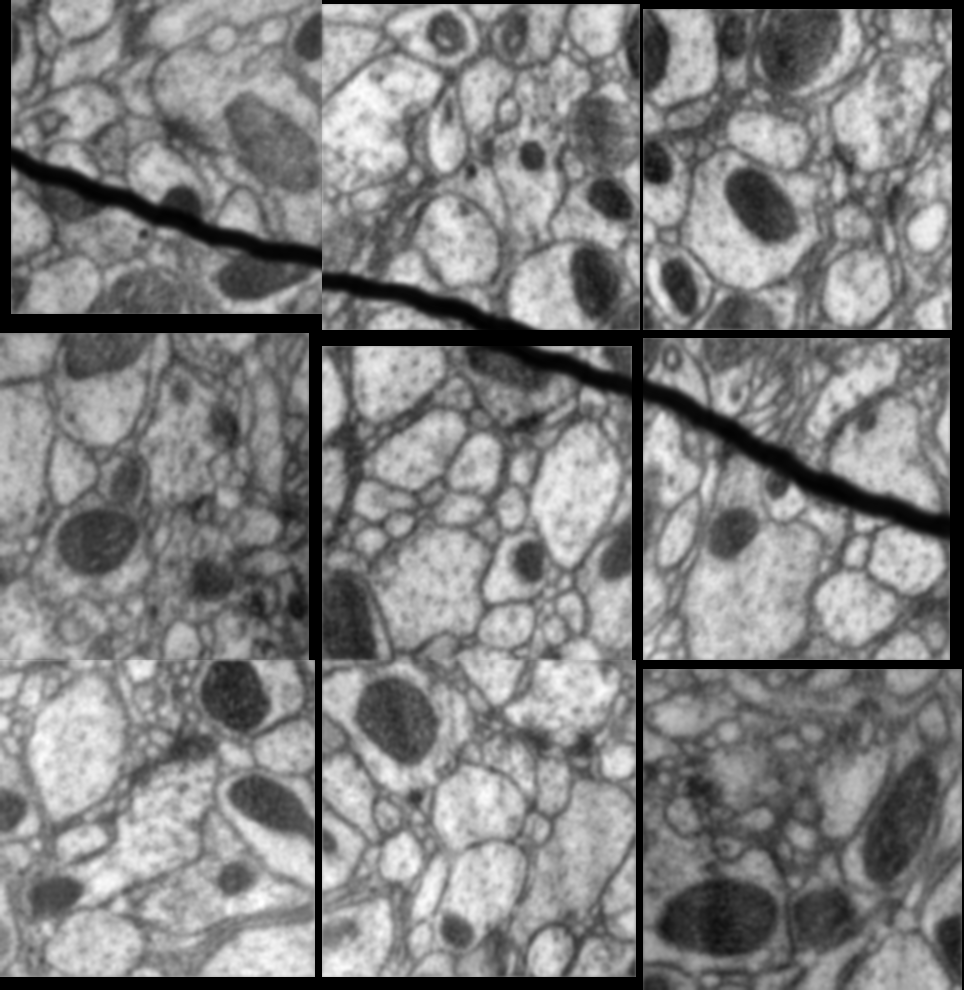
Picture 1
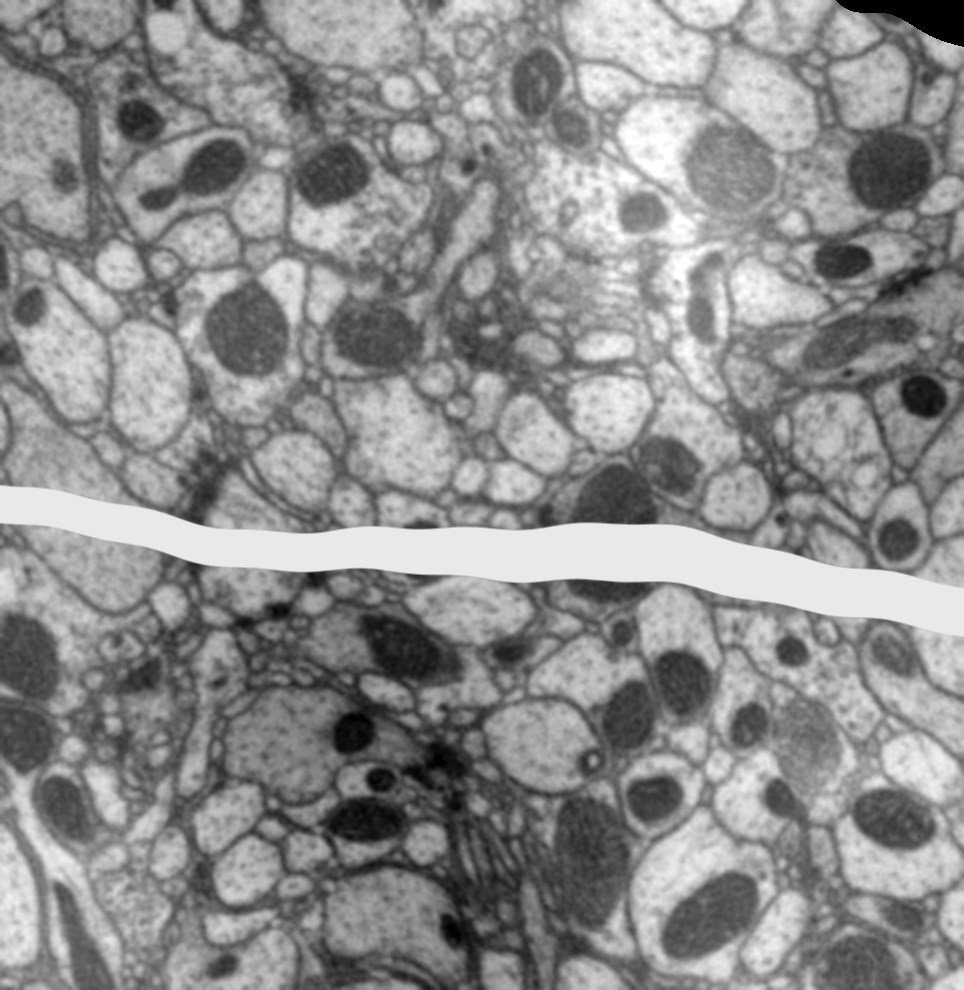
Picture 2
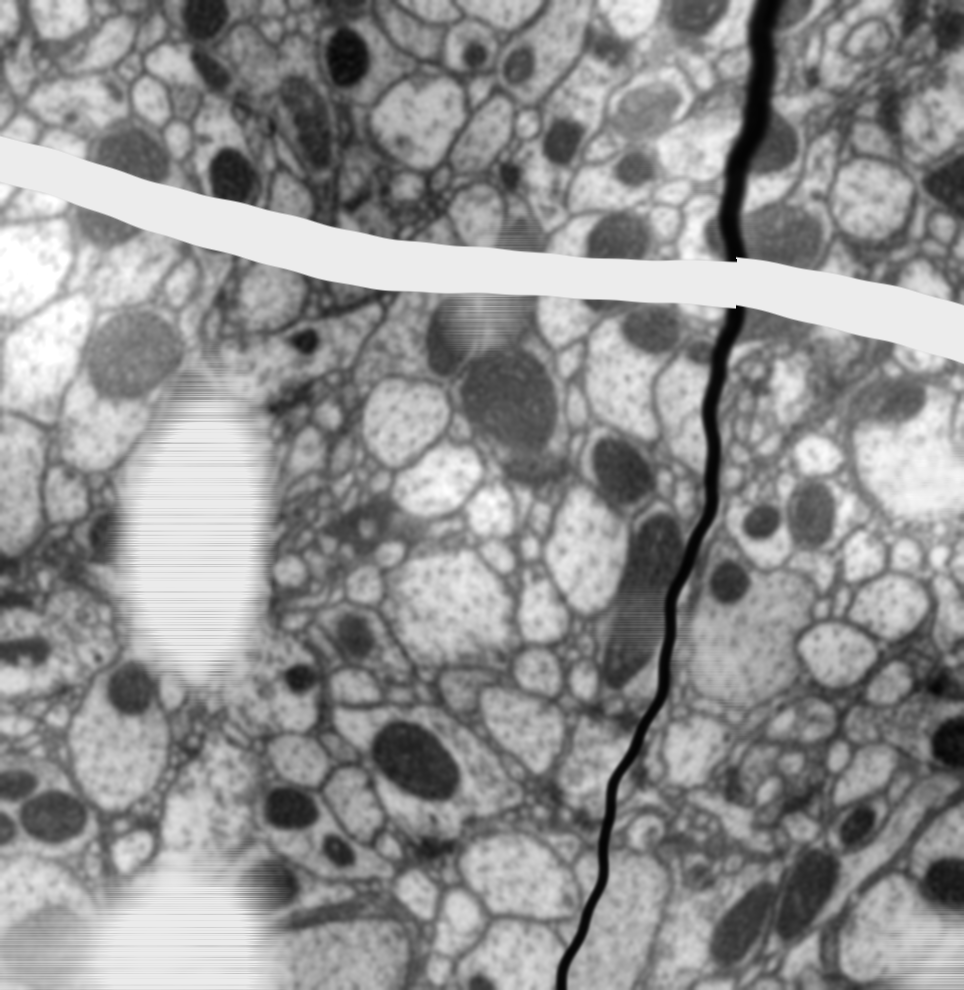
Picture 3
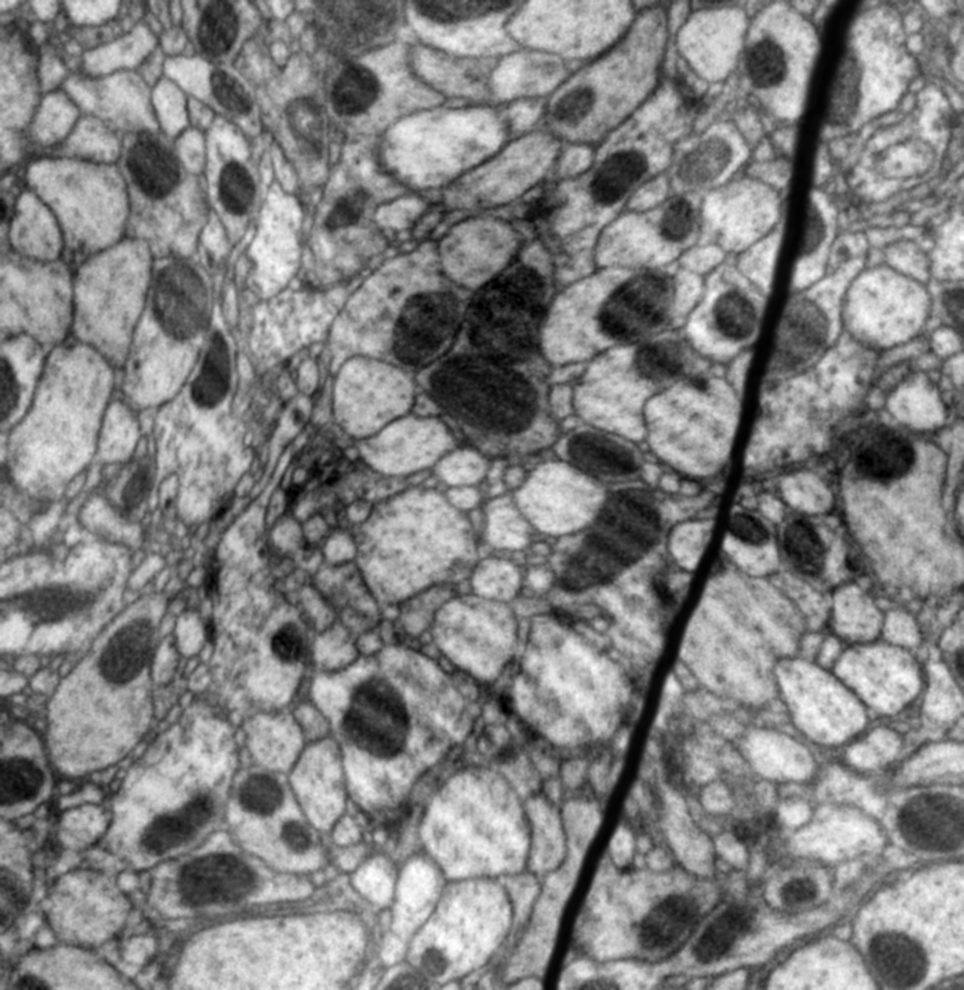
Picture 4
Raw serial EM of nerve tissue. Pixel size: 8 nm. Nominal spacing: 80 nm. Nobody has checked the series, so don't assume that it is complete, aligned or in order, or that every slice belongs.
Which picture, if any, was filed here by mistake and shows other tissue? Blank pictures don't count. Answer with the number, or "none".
none

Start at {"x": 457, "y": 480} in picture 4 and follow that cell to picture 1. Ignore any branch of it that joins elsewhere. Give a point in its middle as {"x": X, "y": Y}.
{"x": 479, "y": 464}

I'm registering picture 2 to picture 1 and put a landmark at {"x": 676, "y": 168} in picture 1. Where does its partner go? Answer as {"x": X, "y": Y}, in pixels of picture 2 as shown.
{"x": 770, "y": 821}

